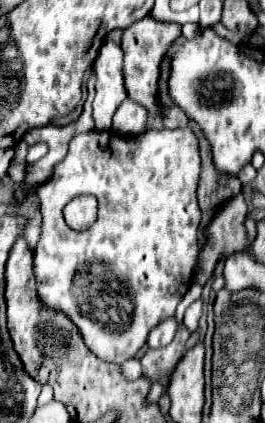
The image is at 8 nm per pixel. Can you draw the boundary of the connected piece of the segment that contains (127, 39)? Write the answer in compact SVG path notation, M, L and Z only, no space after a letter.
M145 16L143 20L131 24L123 30L121 50L123 50L123 78L125 78L125 90L127 96L141 104L151 116L163 118L163 106L157 100L159 92L159 78L161 78L161 62L167 54L167 48L181 36L179 24L163 24L153 20L151 16Z

